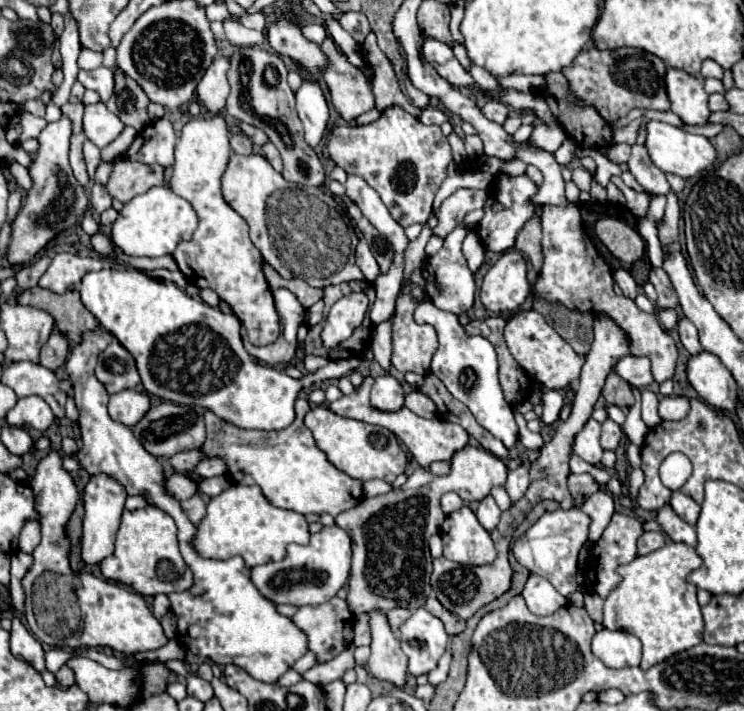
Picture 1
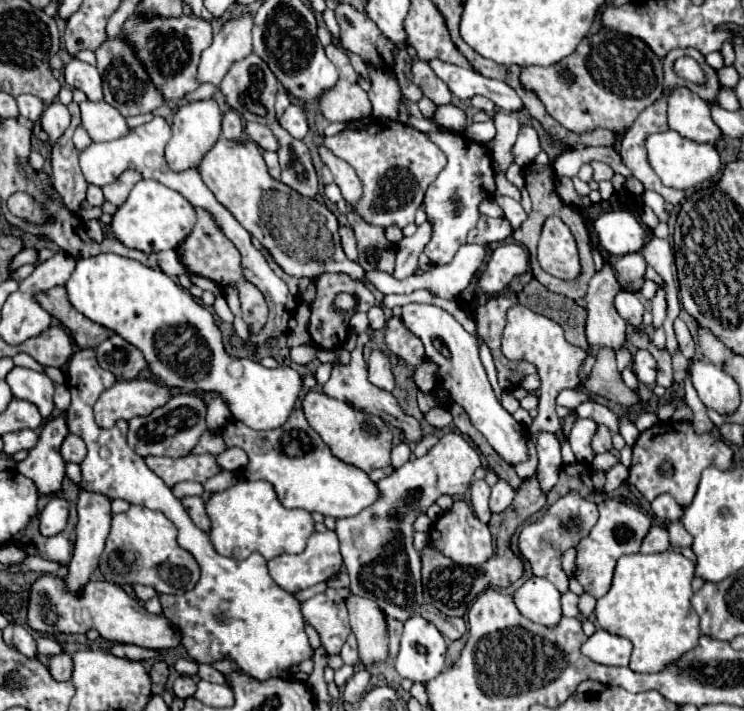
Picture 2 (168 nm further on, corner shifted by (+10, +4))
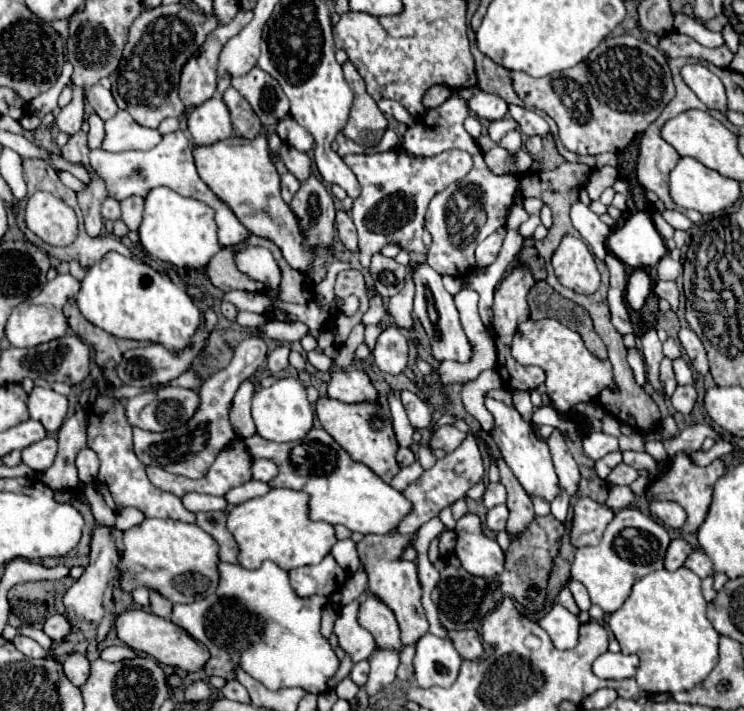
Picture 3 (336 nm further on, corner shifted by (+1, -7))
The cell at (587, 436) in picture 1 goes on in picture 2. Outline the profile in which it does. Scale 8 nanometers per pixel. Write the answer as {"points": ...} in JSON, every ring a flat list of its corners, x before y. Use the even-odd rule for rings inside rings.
{"points":[[578,419,570,431,570,445,580,463,590,465,594,459,594,451,590,447,590,439,596,431,596,423,592,419]]}

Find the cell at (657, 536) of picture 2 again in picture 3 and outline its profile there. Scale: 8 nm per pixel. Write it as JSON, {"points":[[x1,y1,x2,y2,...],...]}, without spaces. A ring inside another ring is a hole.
{"points":[[675,538,671,542,671,546,669,546,667,556,665,556,665,568,671,570,671,572,677,570,677,568,681,568,691,552,693,552,693,548,683,538]]}

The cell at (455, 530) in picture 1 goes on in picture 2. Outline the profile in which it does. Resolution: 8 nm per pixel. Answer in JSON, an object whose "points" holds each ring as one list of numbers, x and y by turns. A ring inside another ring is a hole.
{"points":[[454,501,454,505,434,521,430,529,430,545,460,565,482,565,494,553,488,525,482,523,464,501]]}

